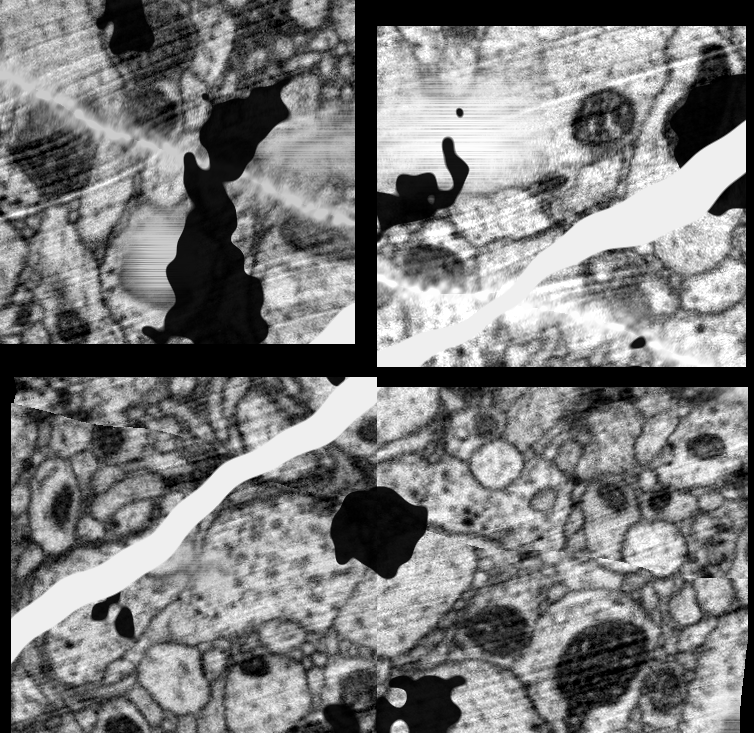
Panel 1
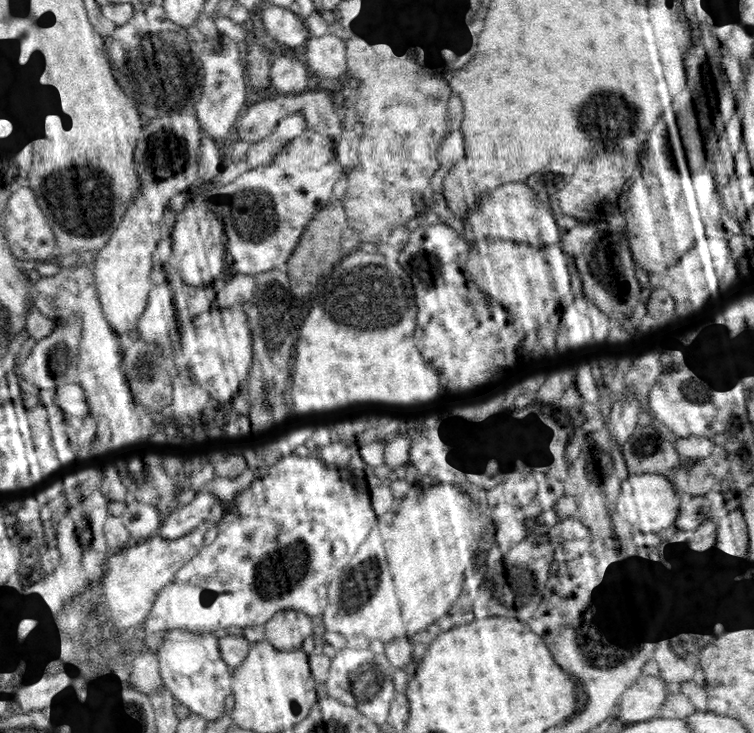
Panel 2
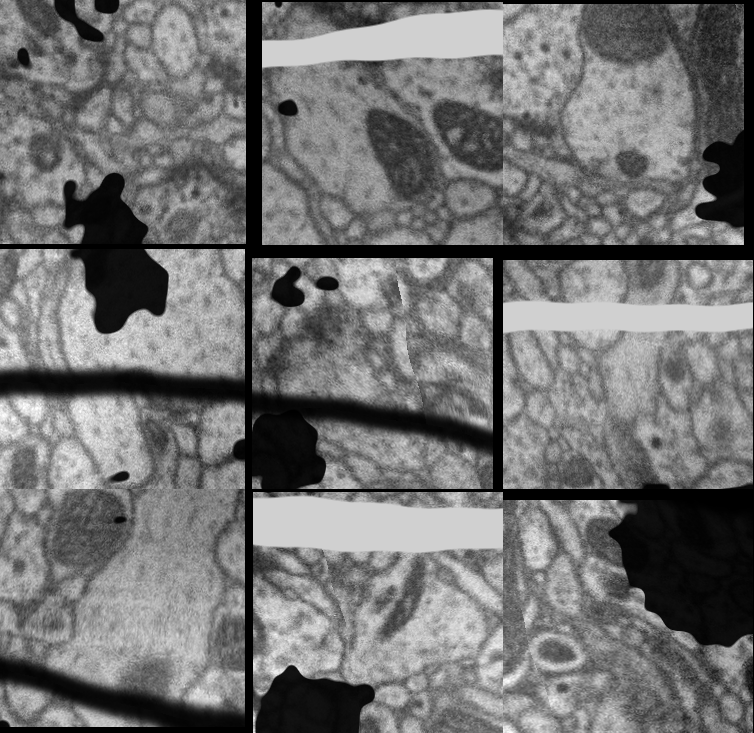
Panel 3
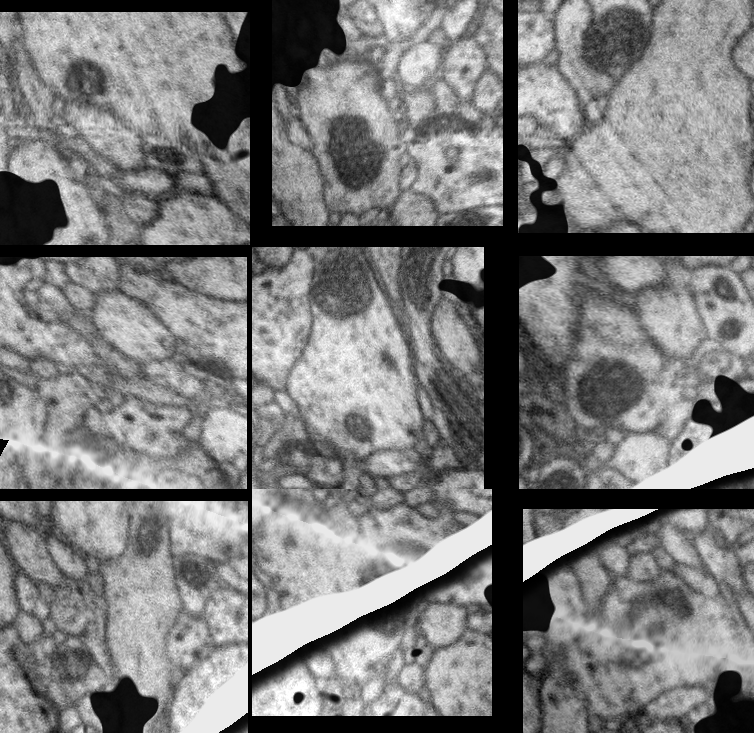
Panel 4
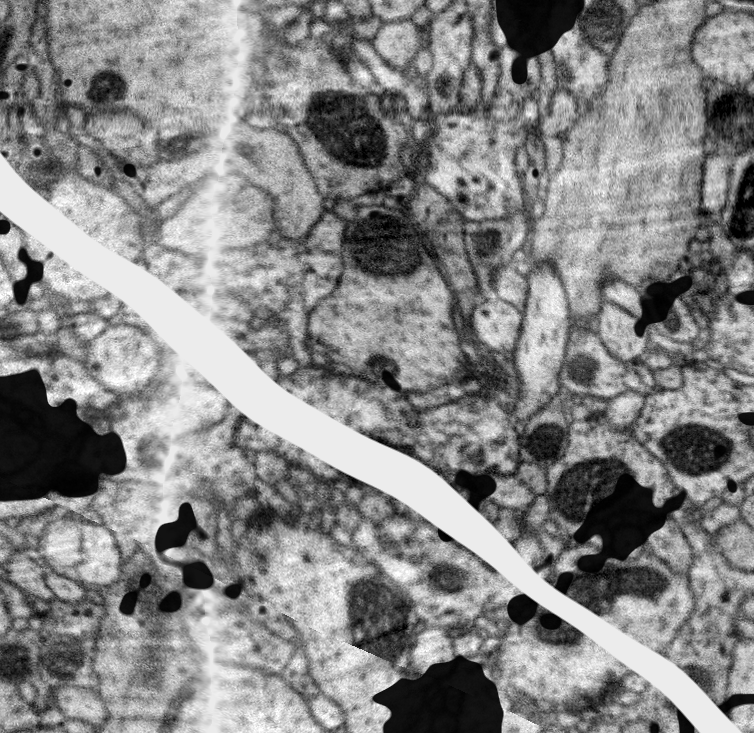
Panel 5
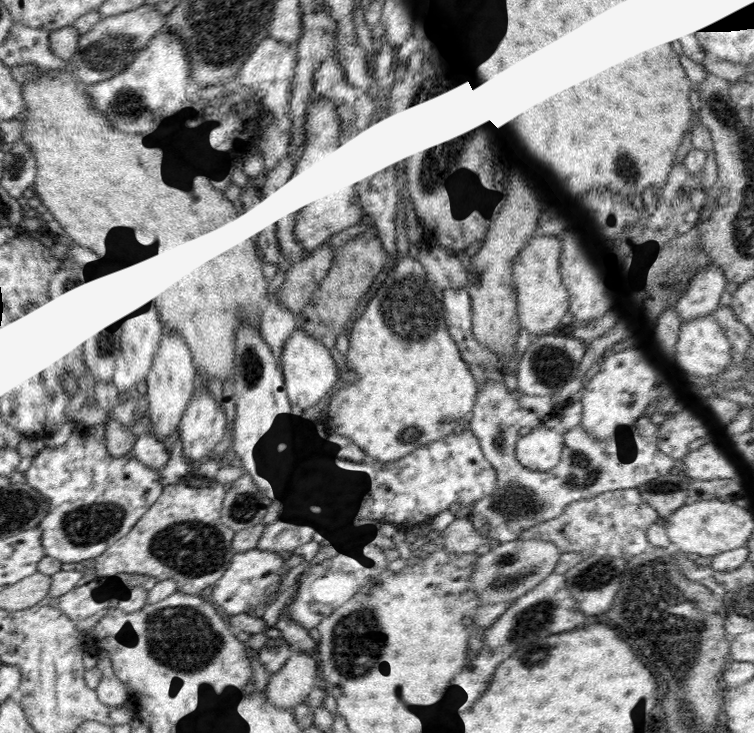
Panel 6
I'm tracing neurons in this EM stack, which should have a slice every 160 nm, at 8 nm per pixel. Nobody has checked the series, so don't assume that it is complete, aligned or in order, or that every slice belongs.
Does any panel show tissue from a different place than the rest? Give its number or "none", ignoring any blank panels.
none

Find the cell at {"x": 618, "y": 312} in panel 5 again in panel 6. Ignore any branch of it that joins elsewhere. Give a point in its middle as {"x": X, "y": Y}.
{"x": 172, "y": 377}

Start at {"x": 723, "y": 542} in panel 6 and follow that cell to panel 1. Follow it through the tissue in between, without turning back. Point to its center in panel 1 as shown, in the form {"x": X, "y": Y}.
{"x": 651, "y": 549}

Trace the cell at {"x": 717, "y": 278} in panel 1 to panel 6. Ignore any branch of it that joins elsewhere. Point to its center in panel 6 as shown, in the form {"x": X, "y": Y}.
{"x": 699, "y": 349}

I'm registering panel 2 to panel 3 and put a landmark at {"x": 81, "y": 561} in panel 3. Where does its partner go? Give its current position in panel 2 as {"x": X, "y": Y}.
{"x": 157, "y": 100}

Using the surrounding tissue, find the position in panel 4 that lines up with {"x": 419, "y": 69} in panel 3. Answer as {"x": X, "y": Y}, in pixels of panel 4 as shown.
{"x": 392, "y": 522}

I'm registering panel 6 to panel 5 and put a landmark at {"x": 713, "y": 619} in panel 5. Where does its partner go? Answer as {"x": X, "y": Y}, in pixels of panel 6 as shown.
{"x": 39, "y": 642}

